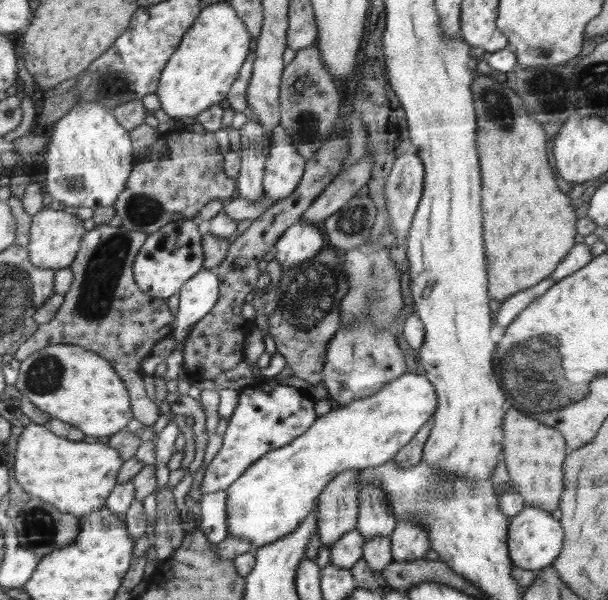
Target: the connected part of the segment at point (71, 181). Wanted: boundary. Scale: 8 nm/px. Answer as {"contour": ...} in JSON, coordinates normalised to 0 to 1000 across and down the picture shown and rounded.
{"contour":[[[130,168],[105,195],[89,205],[76,247],[76,320],[112,343],[145,345],[188,342],[209,313],[220,280],[217,232],[194,207],[186,185],[161,168]]]}

